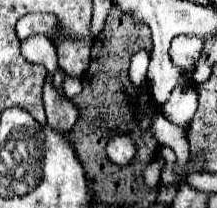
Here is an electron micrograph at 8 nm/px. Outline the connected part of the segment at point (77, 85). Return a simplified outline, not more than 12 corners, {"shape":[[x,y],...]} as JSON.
{"shape":[[65,77],[66,97],[73,98],[82,91],[79,78]]}

